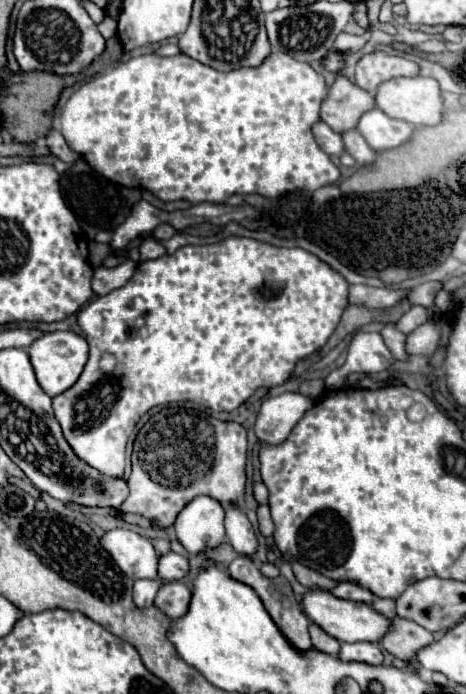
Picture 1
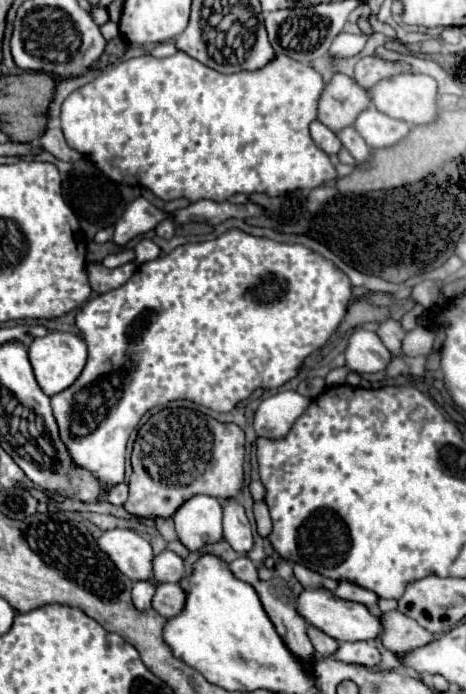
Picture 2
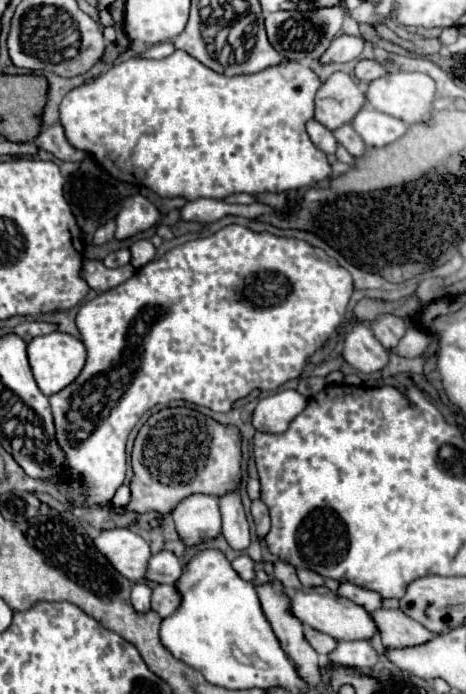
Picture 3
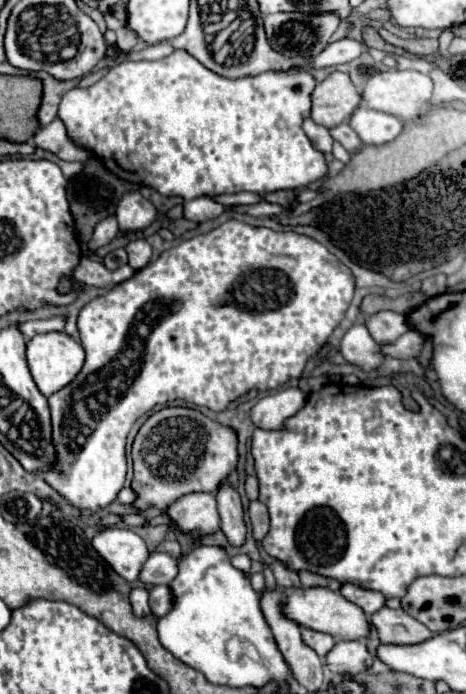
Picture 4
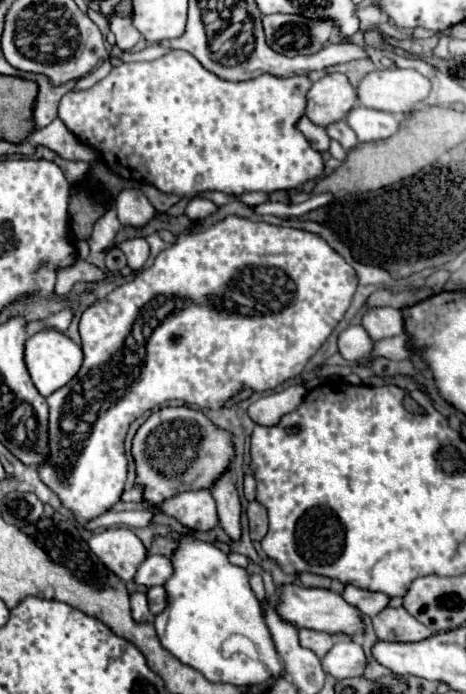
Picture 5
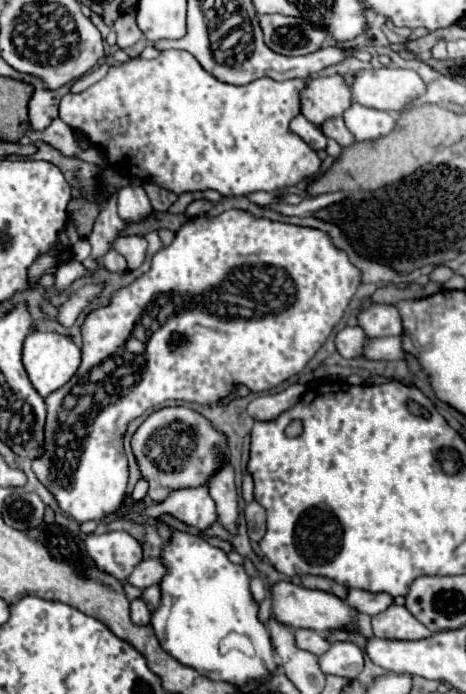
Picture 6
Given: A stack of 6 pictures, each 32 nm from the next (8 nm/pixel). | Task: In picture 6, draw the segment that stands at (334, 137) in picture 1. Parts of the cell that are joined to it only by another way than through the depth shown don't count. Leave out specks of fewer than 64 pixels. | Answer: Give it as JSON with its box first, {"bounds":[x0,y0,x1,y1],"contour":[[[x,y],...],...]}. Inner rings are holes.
{"bounds":[290,114,328,152],"contour":[[[302,114],[296,116],[296,118],[290,122],[290,130],[292,130],[294,134],[302,136],[302,138],[308,142],[308,146],[314,148],[316,152],[318,152],[318,150],[326,150],[326,142],[328,142],[328,138],[324,136],[322,128],[316,128],[312,122],[304,120]]]}

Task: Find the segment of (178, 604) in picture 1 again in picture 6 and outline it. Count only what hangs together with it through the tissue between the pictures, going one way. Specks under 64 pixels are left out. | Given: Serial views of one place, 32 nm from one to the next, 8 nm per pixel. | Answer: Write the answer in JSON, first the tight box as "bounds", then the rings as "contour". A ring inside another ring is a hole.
{"bounds":[142,586,160,612],"contour":[[[150,586],[142,592],[144,602],[148,604],[148,608],[154,612],[156,608],[160,608],[160,586]]]}

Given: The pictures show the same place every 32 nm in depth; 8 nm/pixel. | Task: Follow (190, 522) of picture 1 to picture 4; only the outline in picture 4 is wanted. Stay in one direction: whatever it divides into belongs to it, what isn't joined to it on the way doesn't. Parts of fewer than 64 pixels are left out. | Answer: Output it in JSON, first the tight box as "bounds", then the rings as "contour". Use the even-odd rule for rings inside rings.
{"bounds":[168,494,220,540],"contour":[[[186,494],[168,508],[168,516],[176,522],[176,528],[182,534],[194,540],[216,534],[220,530],[220,514],[214,494]]]}

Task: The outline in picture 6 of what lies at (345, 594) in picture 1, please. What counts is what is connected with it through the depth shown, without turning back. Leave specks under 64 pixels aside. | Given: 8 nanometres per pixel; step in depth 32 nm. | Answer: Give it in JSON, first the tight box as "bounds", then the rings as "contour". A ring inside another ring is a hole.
{"bounds":[346,588,392,616],"contour":[[[348,588],[346,604],[352,606],[354,610],[358,610],[358,612],[364,612],[368,616],[376,616],[392,604],[392,596],[390,594],[374,594],[374,592]]]}

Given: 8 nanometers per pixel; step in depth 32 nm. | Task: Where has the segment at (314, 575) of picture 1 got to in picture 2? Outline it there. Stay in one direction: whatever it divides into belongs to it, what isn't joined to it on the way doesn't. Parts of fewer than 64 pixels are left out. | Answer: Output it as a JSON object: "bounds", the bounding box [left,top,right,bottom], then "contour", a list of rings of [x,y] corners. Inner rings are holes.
{"bounds":[294,564,338,590],"contour":[[[294,564],[294,576],[298,578],[298,582],[304,588],[328,588],[328,590],[336,590],[336,586],[338,586],[336,580],[330,580],[326,576],[320,576],[318,572],[308,570],[308,568],[300,566],[300,564]]]}

